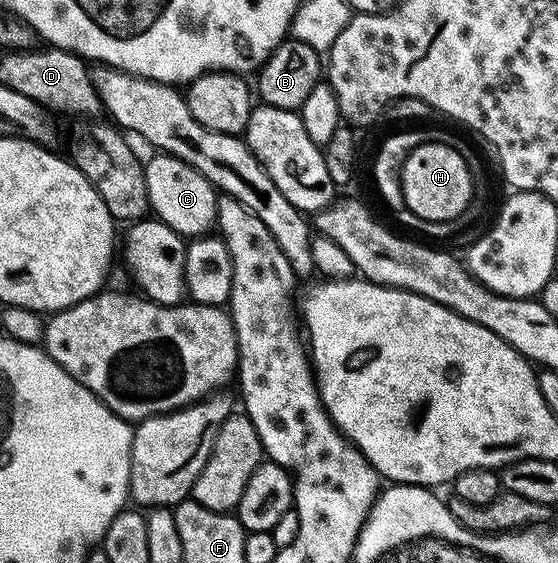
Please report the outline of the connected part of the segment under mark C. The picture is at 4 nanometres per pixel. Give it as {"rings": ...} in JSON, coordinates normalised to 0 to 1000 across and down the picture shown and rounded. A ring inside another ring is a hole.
{"rings":[[[274,277],[281,279],[258,288],[272,377],[292,398],[305,400],[333,425],[351,425],[373,416],[384,405],[389,389],[391,337],[384,336],[380,325],[362,307],[349,304],[319,279]]]}

